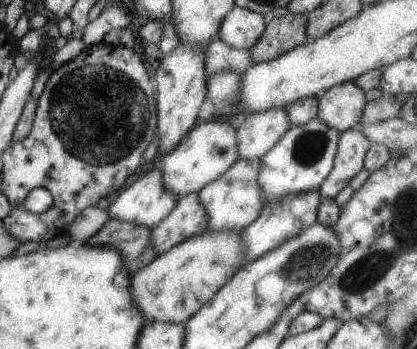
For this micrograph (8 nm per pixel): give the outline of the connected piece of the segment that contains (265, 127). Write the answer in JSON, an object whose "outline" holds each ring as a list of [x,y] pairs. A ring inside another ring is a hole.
{"outline":[[[287,108],[246,114],[236,123],[240,159],[261,158],[291,127]]]}

